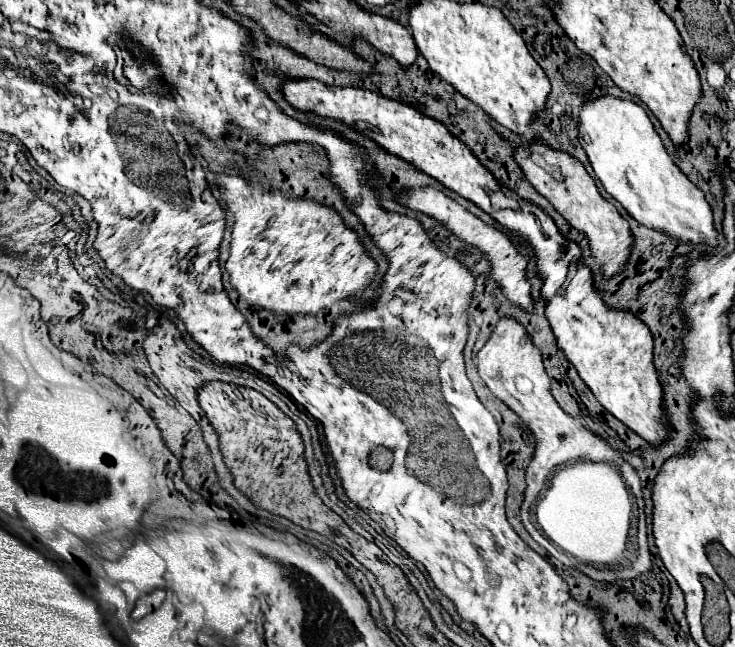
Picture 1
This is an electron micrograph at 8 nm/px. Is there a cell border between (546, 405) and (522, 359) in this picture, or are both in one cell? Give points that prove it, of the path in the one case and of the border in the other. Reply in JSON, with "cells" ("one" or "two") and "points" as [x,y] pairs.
{"cells":"one","points":[[539,390]]}

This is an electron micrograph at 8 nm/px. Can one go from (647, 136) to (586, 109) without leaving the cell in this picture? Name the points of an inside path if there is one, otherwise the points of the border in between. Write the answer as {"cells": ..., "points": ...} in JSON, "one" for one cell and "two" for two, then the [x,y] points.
{"cells":"one","points":[[645,138]]}

